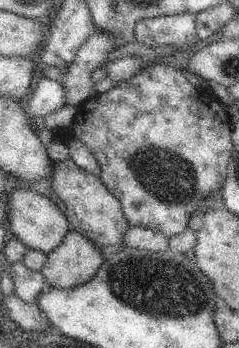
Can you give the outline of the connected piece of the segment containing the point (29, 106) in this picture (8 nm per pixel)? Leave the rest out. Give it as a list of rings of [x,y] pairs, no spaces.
[[[54,79],[41,80],[33,92],[21,102],[29,120],[46,117],[66,106],[66,91],[62,82]]]

